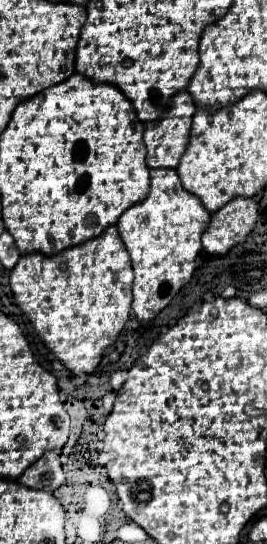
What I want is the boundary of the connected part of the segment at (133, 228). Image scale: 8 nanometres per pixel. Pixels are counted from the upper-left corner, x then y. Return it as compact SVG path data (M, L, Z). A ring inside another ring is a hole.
M174 169L150 171L152 185L148 197L132 205L118 221L118 233L124 241L132 267L134 267L134 301L132 311L140 323L152 321L192 279L196 271L196 259L202 253L202 233L210 223L210 213L204 205L182 189L182 183Z

